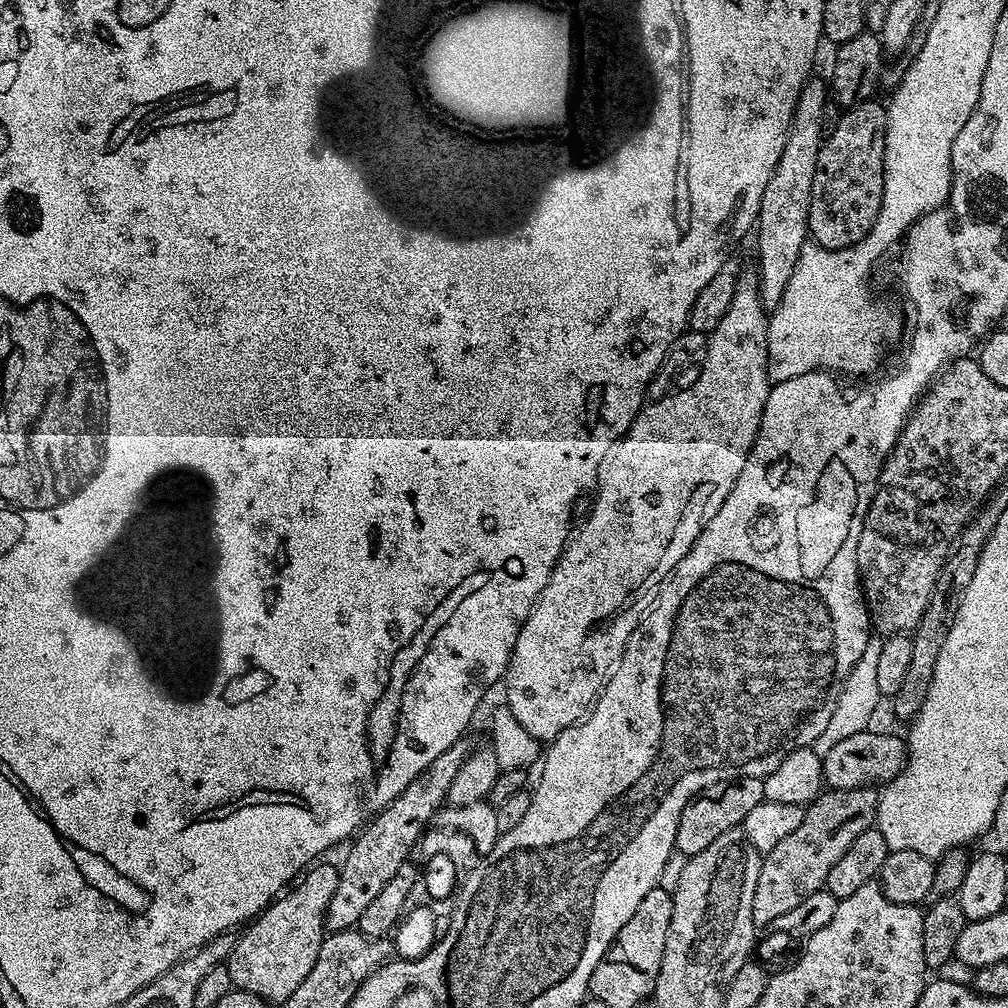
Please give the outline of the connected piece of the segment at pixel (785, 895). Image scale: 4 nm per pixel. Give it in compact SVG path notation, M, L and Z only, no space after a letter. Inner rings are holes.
M872 786L854 790L824 790L804 808L802 826L786 834L774 850L763 853L752 907L752 921L757 926L771 926L774 918L782 918L782 914L794 910L802 898L821 891L827 885L830 866L834 866L834 862L850 850L850 842L854 842L862 830L875 825L877 799L877 789Z

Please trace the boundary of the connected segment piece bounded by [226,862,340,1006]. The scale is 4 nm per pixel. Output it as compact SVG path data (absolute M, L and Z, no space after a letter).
M313 863L283 895L273 900L236 936L236 945L226 961L235 987L258 994L263 1000L278 1006L290 998L290 994L302 986L306 974L314 970L319 947L326 935L330 898L334 898L338 890L340 877L335 863L324 863Z

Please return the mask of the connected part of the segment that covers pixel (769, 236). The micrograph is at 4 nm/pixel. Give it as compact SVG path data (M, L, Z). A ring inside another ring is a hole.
M809 78L804 84L804 88L800 91L800 97L798 102L794 106L794 114L790 118L790 126L786 130L786 144L782 146L782 156L778 158L778 164L774 166L774 174L770 174L770 182L766 182L766 190L762 190L762 202L760 203L760 209L756 215L756 222L754 225L754 237L756 236L756 265L754 265L754 271L760 281L760 297L764 303L765 309L773 310L779 306L782 302L783 291L786 290L786 284L790 280L792 271L794 270L795 263L798 262L799 252L802 250L804 244L809 239L808 235L808 215L810 214L810 198L812 197L812 191L814 190L814 170L818 166L818 154L820 153L820 145L822 143L822 137L826 132L826 124L824 128L824 107L830 104L830 92L824 84L817 78Z

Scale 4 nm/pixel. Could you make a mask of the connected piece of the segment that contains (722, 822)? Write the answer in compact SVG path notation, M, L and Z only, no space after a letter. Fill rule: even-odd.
M742 776L739 780L730 780L712 784L682 810L678 818L675 851L687 856L697 856L714 838L718 838L731 828L743 825L746 814L754 810L754 806L765 803L764 781L759 776Z

